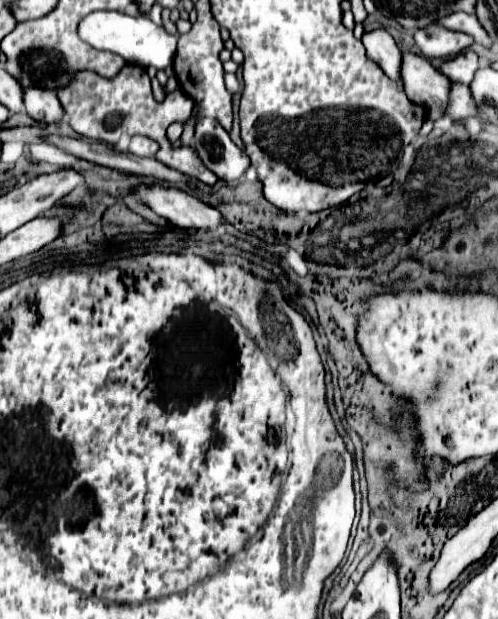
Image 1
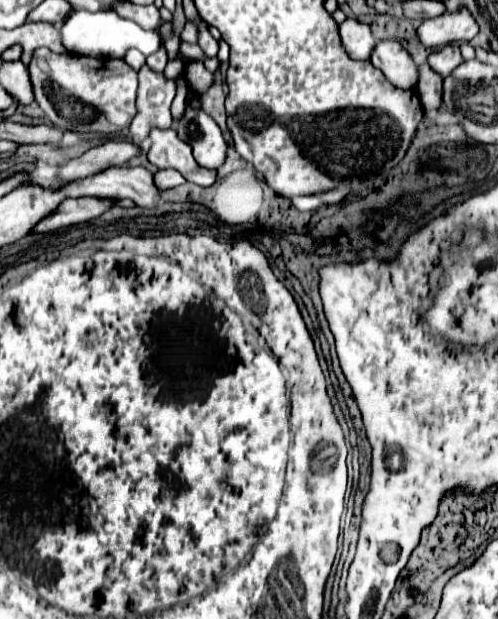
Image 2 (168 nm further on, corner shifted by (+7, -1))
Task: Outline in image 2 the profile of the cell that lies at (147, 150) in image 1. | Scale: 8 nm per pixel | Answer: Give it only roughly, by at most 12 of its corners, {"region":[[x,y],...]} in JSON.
{"region":[[138,72],[138,114],[130,140],[142,144],[150,128],[170,128],[176,80]]}

